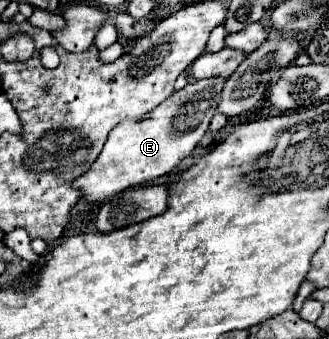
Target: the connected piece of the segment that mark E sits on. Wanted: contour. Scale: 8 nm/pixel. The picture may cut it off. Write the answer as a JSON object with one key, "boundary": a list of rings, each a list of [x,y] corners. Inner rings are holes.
{"boundary":[[[222,78],[198,80],[196,84],[188,84],[180,92],[174,92],[144,120],[126,120],[118,124],[110,132],[98,160],[90,166],[86,174],[72,182],[74,188],[82,192],[88,204],[98,204],[112,194],[118,194],[126,188],[150,184],[152,180],[172,172],[180,164],[180,160],[192,154],[192,150],[206,134],[210,120],[218,108],[222,84]]]}

